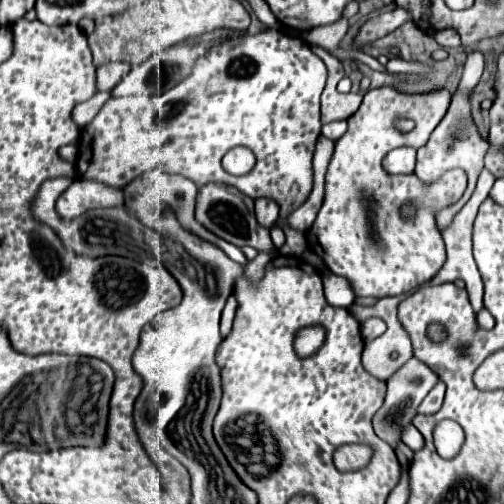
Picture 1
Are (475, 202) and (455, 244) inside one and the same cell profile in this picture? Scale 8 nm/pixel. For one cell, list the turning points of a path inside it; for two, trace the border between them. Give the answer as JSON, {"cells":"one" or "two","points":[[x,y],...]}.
{"cells":"one","points":[[462,223]]}

